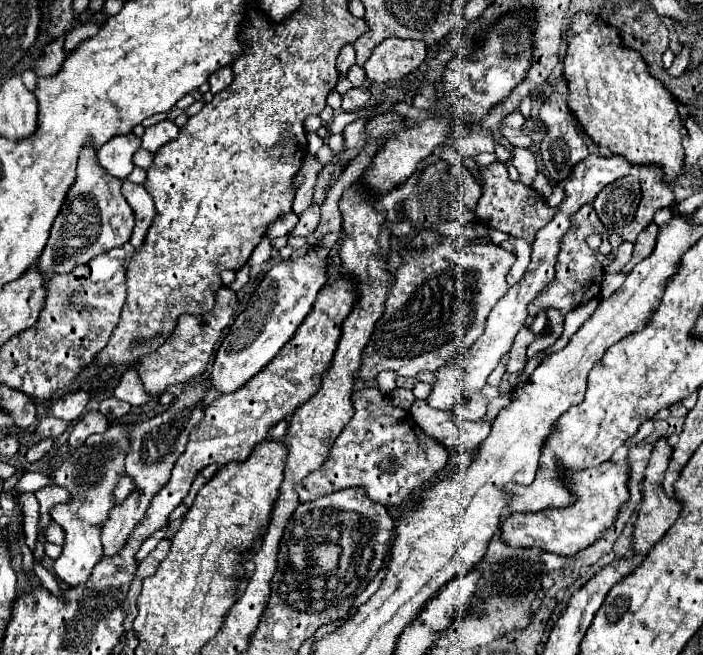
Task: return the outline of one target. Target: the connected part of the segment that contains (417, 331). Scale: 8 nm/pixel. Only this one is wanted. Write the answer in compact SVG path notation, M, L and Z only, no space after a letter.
M433 244L425 252L403 252L403 264L395 272L393 288L385 300L385 312L375 324L369 344L363 350L363 366L359 378L373 380L381 370L395 370L401 376L417 376L423 370L439 370L443 362L459 358L485 330L485 322L495 302L499 302L509 286L505 276L515 262L515 254L493 244Z

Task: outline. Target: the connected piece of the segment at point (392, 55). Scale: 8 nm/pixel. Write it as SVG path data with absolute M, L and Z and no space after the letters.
M387 38L375 46L363 68L373 82L393 82L417 70L425 56L427 46L419 40Z

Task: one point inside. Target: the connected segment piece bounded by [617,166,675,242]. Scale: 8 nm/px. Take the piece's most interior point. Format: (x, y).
(656, 194)

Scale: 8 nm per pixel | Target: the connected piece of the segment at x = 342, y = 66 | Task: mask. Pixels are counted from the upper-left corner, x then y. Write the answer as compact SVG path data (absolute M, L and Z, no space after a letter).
M351 44L343 46L343 50L339 52L339 58L337 58L337 70L341 74L347 74L347 70L355 64L355 50Z

